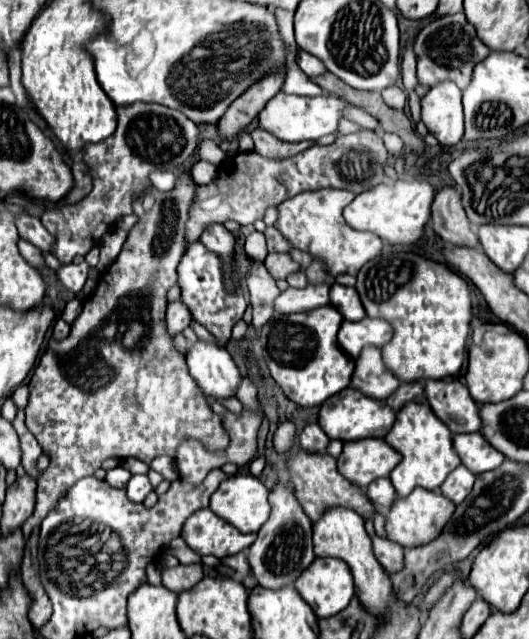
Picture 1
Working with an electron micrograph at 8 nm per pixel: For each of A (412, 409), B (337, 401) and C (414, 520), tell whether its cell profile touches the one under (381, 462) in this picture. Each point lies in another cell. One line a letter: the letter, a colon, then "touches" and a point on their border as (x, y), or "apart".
A: touches (395, 451)
B: touches (363, 438)
C: apart

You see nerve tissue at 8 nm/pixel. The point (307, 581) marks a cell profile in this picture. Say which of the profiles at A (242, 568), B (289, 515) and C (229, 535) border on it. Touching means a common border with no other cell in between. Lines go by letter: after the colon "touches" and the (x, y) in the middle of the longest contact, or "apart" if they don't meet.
A: apart
B: touches (303, 570)
C: apart

